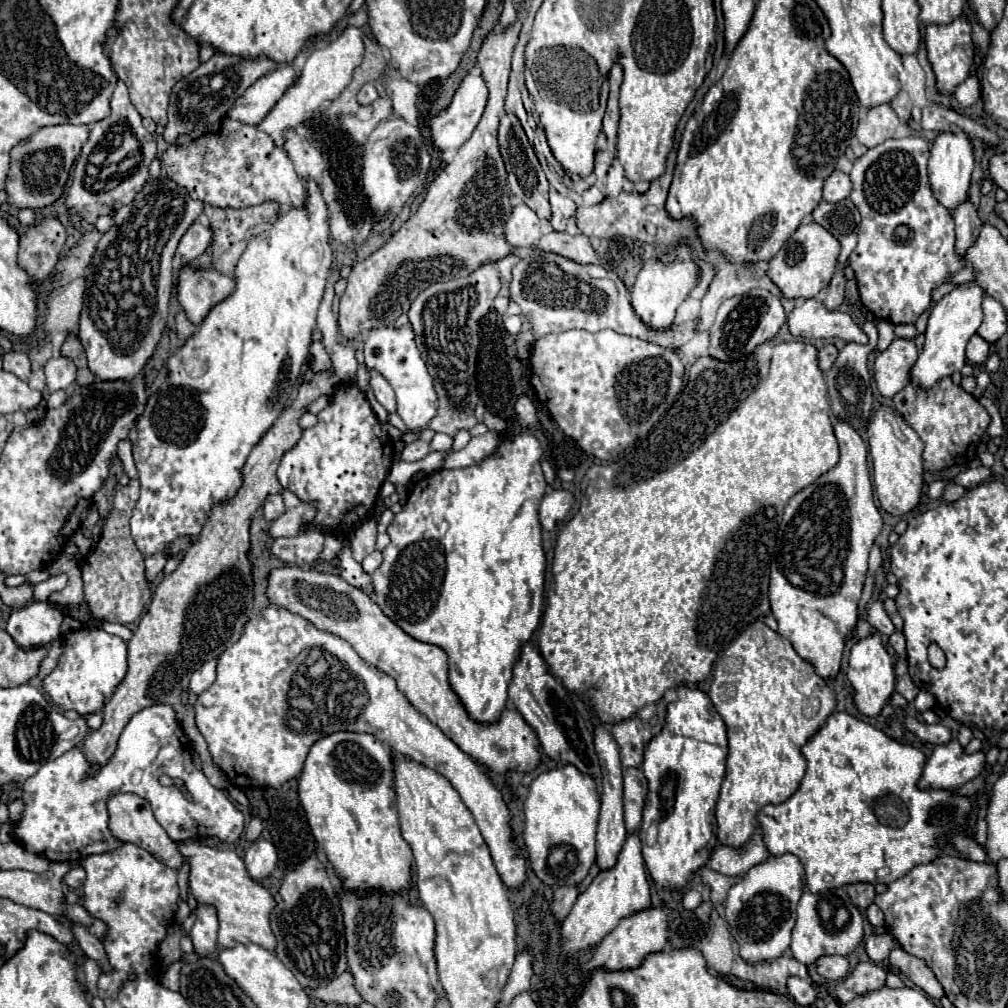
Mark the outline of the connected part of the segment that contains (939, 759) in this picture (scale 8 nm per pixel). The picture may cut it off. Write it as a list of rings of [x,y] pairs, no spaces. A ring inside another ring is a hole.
[[[959,740],[937,746],[925,764],[919,788],[945,788],[955,790],[973,780],[985,766],[985,752],[965,754]]]

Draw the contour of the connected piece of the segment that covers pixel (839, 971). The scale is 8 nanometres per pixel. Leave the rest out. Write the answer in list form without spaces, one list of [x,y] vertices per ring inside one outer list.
[[[819,956],[819,960],[815,962],[815,970],[821,978],[835,982],[835,980],[847,976],[849,964],[847,964],[845,956]]]

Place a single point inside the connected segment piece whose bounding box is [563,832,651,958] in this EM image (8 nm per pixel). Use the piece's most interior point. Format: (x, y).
(622, 890)

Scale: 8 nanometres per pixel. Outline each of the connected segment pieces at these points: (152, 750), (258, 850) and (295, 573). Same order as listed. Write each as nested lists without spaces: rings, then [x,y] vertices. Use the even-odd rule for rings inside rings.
[[[157,704],[137,712],[129,720],[119,736],[115,754],[97,770],[97,774],[91,776],[91,764],[87,764],[83,750],[75,746],[31,776],[23,784],[25,810],[21,818],[13,822],[11,836],[27,852],[43,856],[49,862],[77,862],[91,854],[115,850],[121,842],[113,838],[107,826],[107,800],[119,792],[133,792],[145,798],[151,804],[157,822],[175,842],[217,836],[231,844],[245,828],[241,810],[237,810],[221,790],[211,786],[201,770],[193,768],[191,744],[181,730],[173,708]],[[163,774],[181,778],[191,798],[187,800],[179,788],[161,786],[159,776]]]
[[[255,840],[251,844],[251,848],[245,852],[245,868],[247,868],[247,874],[253,878],[253,880],[263,880],[267,878],[275,864],[277,864],[277,850],[271,842],[267,840]]]
[[[297,566],[275,568],[269,574],[267,596],[271,604],[287,608],[311,620],[317,628],[347,640],[367,664],[387,672],[407,700],[473,760],[499,774],[505,774],[507,770],[529,772],[541,762],[537,734],[529,724],[525,724],[517,710],[505,710],[495,724],[477,724],[471,720],[447,682],[447,654],[433,644],[413,640],[397,624],[393,624],[363,590],[347,584],[341,576],[303,570]]]

